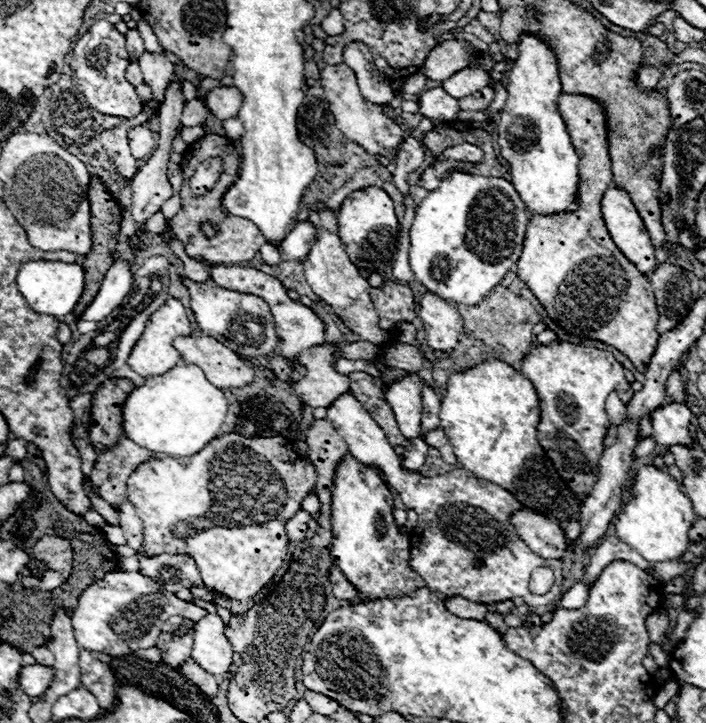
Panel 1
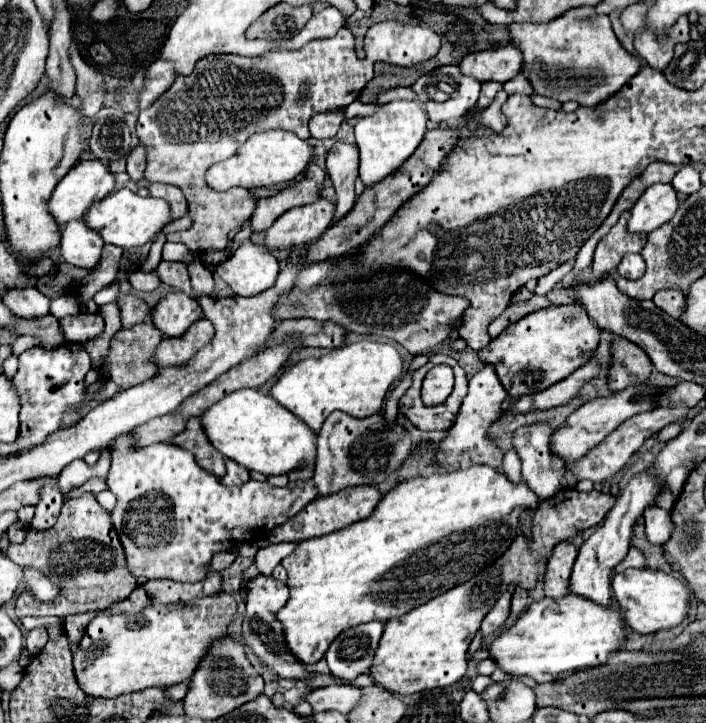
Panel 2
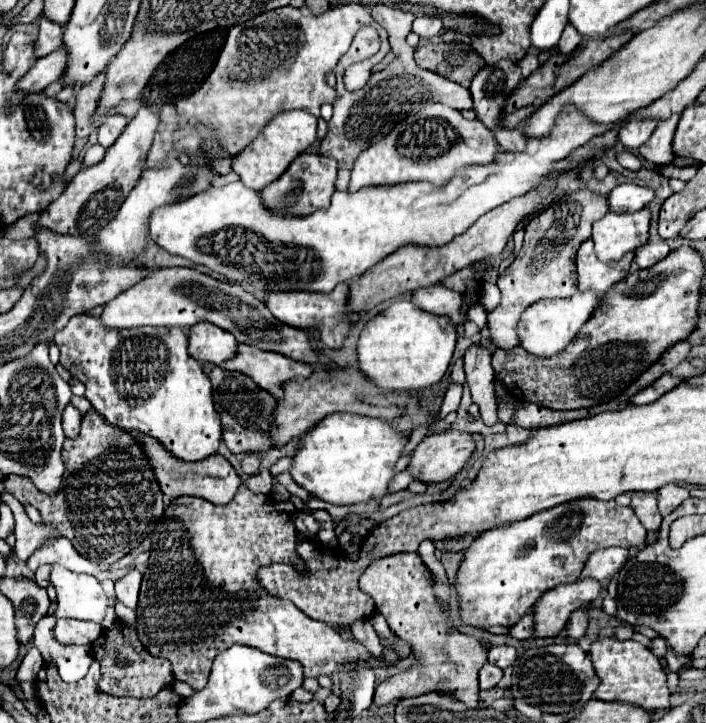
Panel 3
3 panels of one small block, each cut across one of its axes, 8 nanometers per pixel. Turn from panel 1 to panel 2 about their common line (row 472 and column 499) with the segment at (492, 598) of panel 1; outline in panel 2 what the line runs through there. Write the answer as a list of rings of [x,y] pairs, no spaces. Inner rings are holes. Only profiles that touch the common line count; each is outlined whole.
[[[484,366],[478,374],[472,376],[468,382],[468,394],[460,406],[460,412],[456,416],[456,422],[450,430],[444,432],[440,444],[436,446],[436,456],[434,456],[434,466],[436,468],[446,468],[446,470],[460,470],[468,468],[474,464],[488,464],[492,468],[502,466],[504,452],[496,446],[496,442],[490,438],[490,426],[502,416],[502,402],[508,394],[504,392],[504,386],[500,384],[496,372],[492,366]]]

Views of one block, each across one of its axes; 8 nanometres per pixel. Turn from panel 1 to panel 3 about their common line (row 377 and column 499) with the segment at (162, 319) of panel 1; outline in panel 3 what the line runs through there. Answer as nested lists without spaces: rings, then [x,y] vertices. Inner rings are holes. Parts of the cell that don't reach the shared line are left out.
[[[426,104],[410,112],[384,140],[372,144],[358,156],[348,192],[356,192],[366,186],[396,186],[404,182],[430,182],[440,188],[446,186],[462,168],[474,164],[488,166],[498,154],[498,140],[492,130],[480,124],[480,120],[466,120],[458,110],[442,104]]]

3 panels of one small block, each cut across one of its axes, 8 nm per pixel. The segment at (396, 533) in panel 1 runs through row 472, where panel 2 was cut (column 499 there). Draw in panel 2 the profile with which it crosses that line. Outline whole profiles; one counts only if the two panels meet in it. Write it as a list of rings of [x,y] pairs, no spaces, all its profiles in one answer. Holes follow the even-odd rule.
[[[580,304],[552,306],[532,312],[508,326],[486,348],[478,350],[484,364],[494,364],[494,370],[512,398],[536,394],[564,380],[576,368],[592,358],[600,340],[600,328],[588,318]]]

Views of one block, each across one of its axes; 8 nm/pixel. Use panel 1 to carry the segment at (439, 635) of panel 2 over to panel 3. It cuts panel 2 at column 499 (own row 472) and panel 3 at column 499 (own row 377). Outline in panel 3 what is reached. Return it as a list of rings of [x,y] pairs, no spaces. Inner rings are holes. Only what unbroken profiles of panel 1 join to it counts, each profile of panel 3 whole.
[[[578,498],[572,502],[564,502],[560,506],[536,512],[522,522],[510,522],[496,526],[484,534],[480,534],[464,554],[456,576],[456,592],[460,600],[460,616],[464,624],[490,628],[494,624],[514,626],[520,616],[524,616],[536,602],[542,598],[544,592],[556,588],[564,582],[574,582],[580,578],[582,568],[588,556],[594,550],[610,548],[610,546],[644,546],[646,544],[646,530],[640,524],[638,516],[632,508],[618,506],[614,500],[598,500],[598,498]]]

